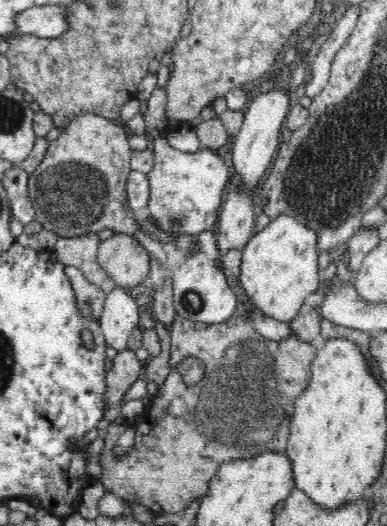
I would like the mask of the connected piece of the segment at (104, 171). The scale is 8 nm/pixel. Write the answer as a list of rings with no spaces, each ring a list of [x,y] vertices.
[[[82,114],[76,116],[69,124],[61,129],[58,137],[49,142],[48,149],[39,163],[39,166],[28,178],[28,195],[34,210],[36,220],[43,222],[42,228],[54,232],[59,238],[74,238],[89,232],[101,232],[114,230],[116,234],[132,234],[144,250],[150,256],[149,286],[153,290],[151,309],[154,312],[153,319],[164,322],[164,328],[168,330],[176,315],[173,304],[172,271],[168,268],[166,251],[159,241],[151,239],[145,233],[135,219],[132,211],[129,211],[127,202],[126,182],[131,170],[131,149],[128,144],[128,129],[120,120],[106,119],[96,114]]]

